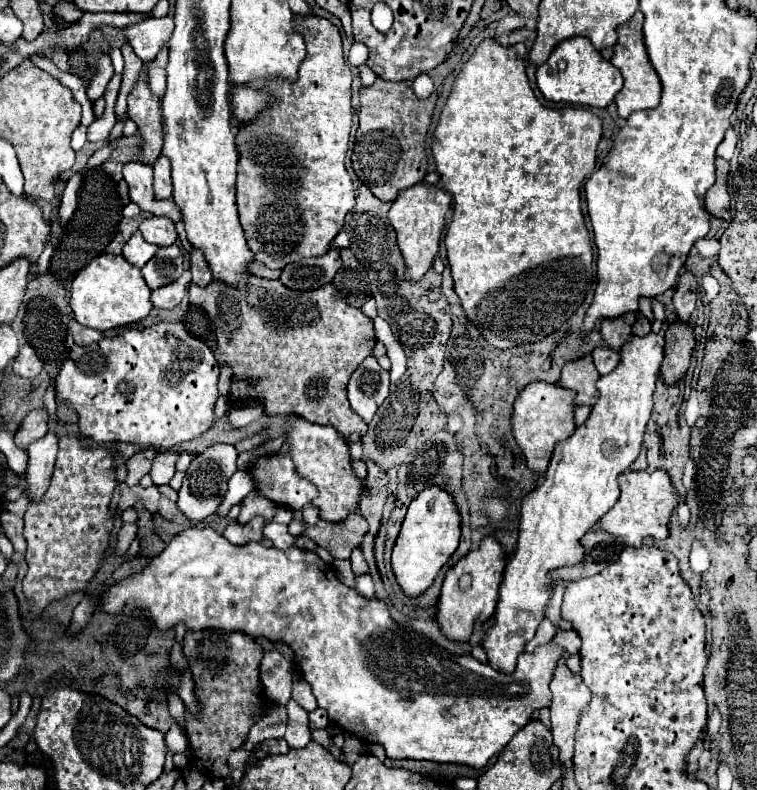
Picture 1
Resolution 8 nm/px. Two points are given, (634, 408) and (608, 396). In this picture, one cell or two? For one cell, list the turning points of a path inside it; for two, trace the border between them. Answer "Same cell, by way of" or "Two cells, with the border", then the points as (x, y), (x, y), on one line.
Same cell, by way of (619, 407)

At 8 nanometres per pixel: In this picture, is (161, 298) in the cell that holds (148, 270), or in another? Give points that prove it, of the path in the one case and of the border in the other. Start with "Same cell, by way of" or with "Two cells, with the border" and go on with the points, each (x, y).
Two cells, with the border (152, 291), (170, 284), (173, 280), (177, 280), (185, 271)

